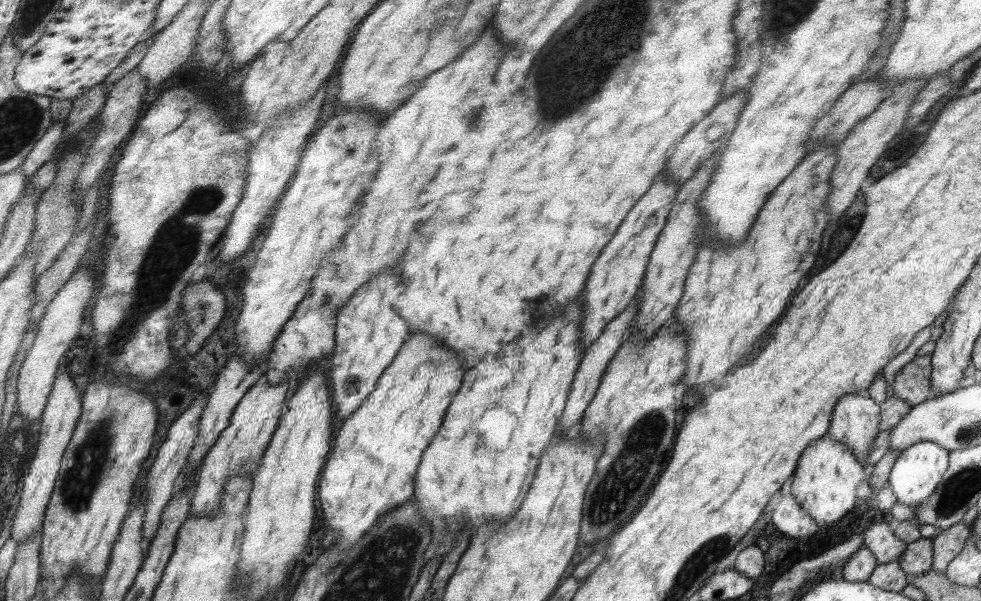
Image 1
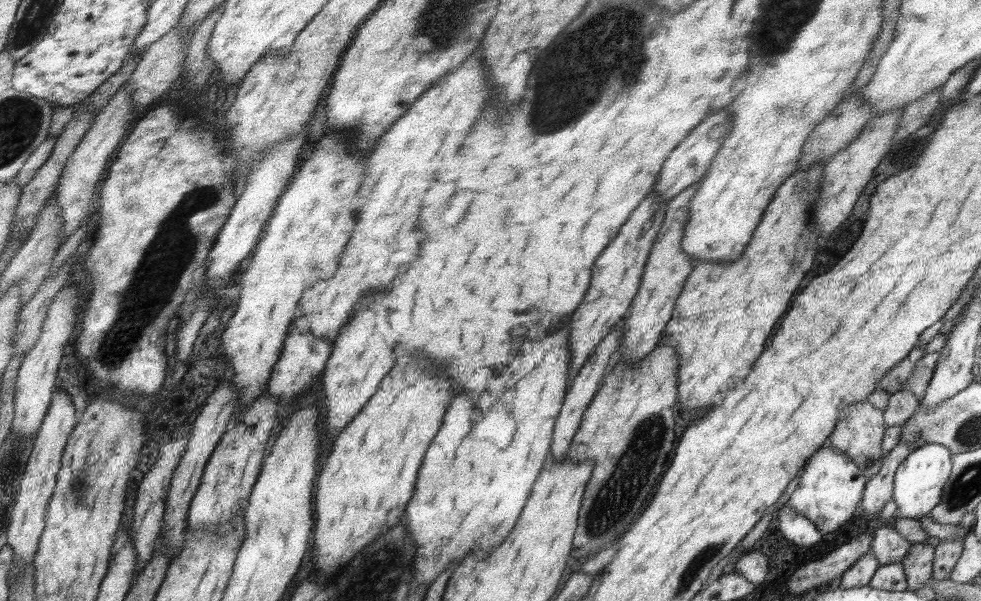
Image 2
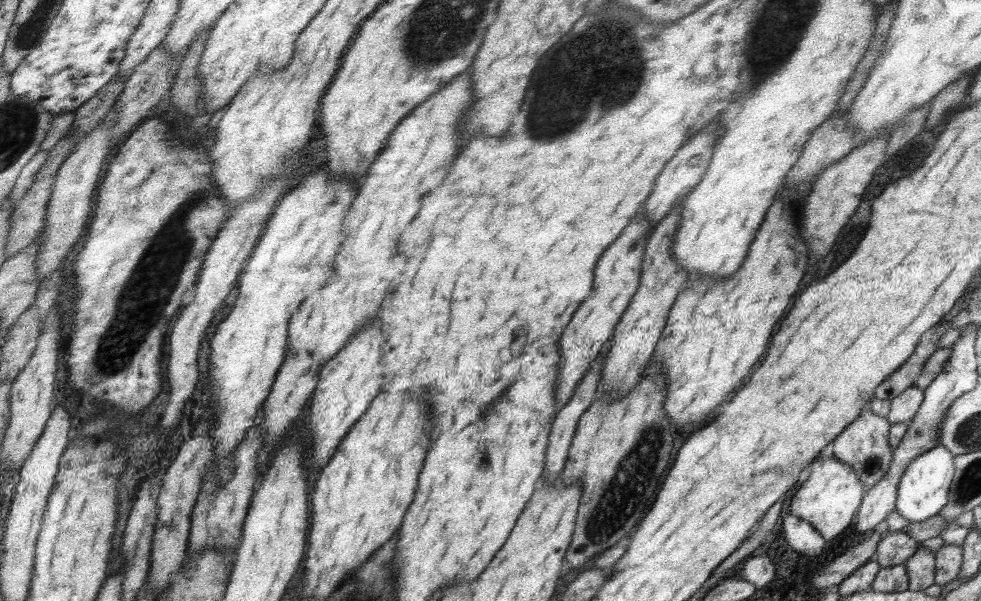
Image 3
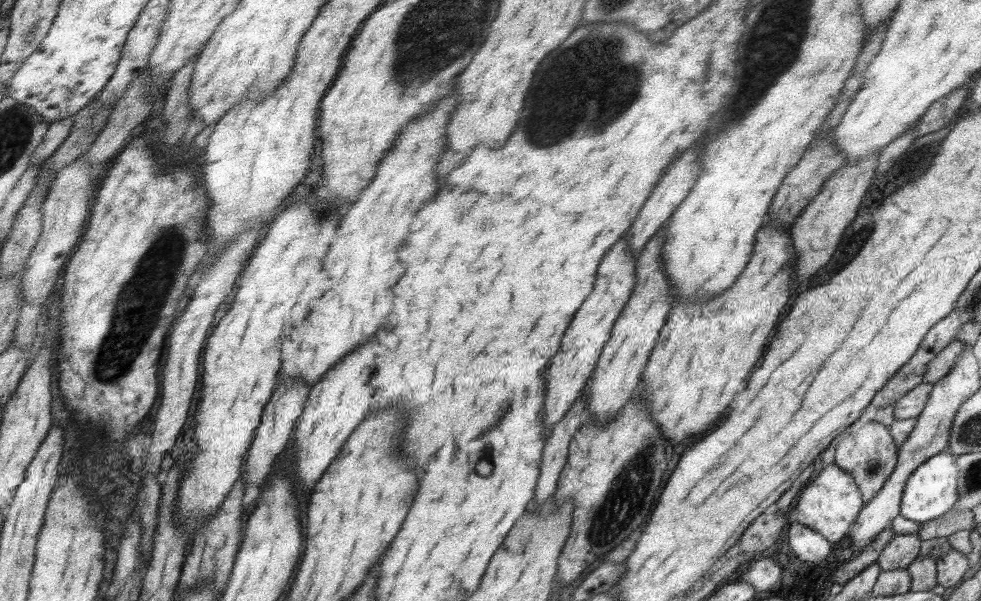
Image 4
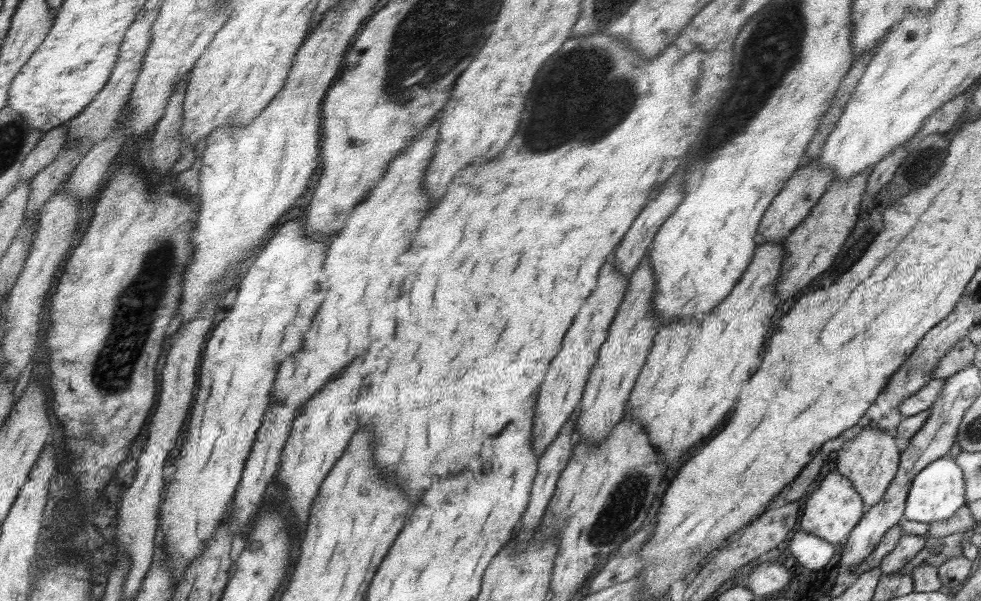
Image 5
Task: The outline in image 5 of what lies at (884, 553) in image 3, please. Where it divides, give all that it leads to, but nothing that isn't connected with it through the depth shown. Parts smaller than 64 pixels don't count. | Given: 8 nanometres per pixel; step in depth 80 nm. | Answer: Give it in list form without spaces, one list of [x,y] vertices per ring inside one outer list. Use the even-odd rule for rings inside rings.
[[[902,535],[896,546],[887,554],[880,564],[883,574],[898,573],[906,567],[907,562],[913,560],[916,554],[924,548],[926,537],[918,535]]]

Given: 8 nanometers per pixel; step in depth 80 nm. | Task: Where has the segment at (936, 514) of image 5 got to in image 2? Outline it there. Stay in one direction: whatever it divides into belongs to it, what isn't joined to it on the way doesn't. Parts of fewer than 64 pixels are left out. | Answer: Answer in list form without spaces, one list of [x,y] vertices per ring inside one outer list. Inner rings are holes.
[[[923,443],[916,448],[894,473],[893,500],[902,517],[917,519],[924,515],[928,516],[931,508],[940,502],[944,484],[952,472],[952,453],[941,444]]]

